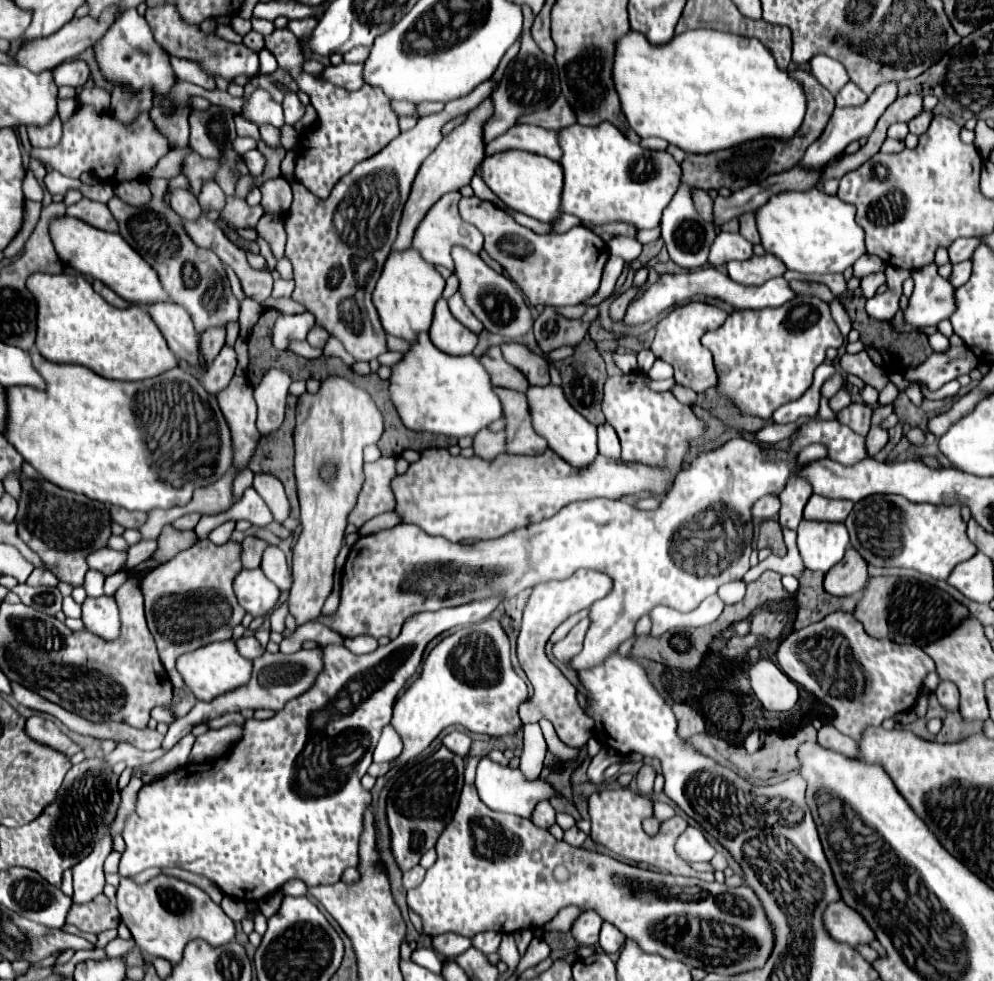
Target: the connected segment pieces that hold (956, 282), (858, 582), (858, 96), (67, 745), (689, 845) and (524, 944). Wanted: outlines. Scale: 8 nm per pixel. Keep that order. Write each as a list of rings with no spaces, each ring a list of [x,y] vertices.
[[[961,261],[961,263],[953,265],[953,273],[951,273],[953,287],[961,287],[963,283],[967,283],[969,273],[971,273],[971,261]]]
[[[853,547],[847,549],[845,557],[837,565],[833,565],[829,573],[825,573],[823,581],[825,591],[837,597],[861,593],[865,583],[867,583],[867,563]]]
[[[847,83],[835,97],[837,107],[857,107],[867,99],[867,95],[855,85],[855,83]]]
[[[37,715],[27,719],[27,733],[33,735],[35,741],[57,749],[57,751],[65,753],[67,757],[71,757],[71,755],[83,751],[83,747],[77,745],[77,743],[73,743],[67,735],[63,735],[63,733],[59,731],[59,727],[57,727],[53,721],[43,719],[43,717],[37,717]]]
[[[692,825],[677,837],[675,849],[685,861],[709,861],[715,855],[713,845],[705,839],[702,830]]]
[[[524,929],[515,932],[513,935],[515,937],[515,943],[517,943],[517,949],[519,949],[519,955],[525,955],[529,943],[534,937],[532,931],[530,929]]]

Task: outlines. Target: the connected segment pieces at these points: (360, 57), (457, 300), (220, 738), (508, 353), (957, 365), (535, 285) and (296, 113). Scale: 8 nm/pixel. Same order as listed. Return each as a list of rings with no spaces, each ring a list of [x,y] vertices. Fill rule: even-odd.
[[[355,47],[349,53],[345,53],[343,59],[345,59],[345,63],[363,63],[367,59],[367,55],[369,55],[367,47]]]
[[[455,293],[455,295],[449,299],[449,309],[451,309],[453,317],[455,317],[457,321],[461,321],[467,329],[471,329],[473,333],[481,333],[481,331],[483,331],[481,321],[467,309],[467,305],[463,303],[463,299],[461,299],[459,293]]]
[[[227,725],[223,729],[207,731],[205,735],[199,735],[191,749],[189,761],[201,763],[203,759],[217,759],[227,751],[227,745],[233,745],[241,739],[241,733],[243,733],[243,727]]]
[[[505,343],[501,351],[505,361],[517,367],[531,385],[549,385],[549,363],[541,353],[533,353],[521,343]]]
[[[951,347],[947,353],[933,353],[927,357],[927,361],[917,367],[917,381],[929,391],[937,391],[975,367],[977,357],[967,347]]]
[[[461,197],[461,217],[485,237],[485,251],[517,283],[531,305],[579,305],[591,299],[601,283],[601,271],[609,259],[607,243],[591,229],[579,225],[565,233],[539,235],[519,225],[509,213],[479,197]]]
[[[291,91],[285,93],[283,109],[285,109],[285,123],[289,123],[289,125],[297,123],[303,117],[303,113],[305,113],[305,107],[301,105],[299,97],[295,93],[291,93]]]

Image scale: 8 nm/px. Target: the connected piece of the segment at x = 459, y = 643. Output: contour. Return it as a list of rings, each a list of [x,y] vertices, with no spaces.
[[[485,619],[445,637],[425,659],[421,677],[397,699],[391,725],[403,737],[403,755],[391,765],[405,765],[423,753],[449,725],[463,725],[489,737],[515,735],[521,727],[518,709],[527,685],[509,661],[509,639],[497,619]]]

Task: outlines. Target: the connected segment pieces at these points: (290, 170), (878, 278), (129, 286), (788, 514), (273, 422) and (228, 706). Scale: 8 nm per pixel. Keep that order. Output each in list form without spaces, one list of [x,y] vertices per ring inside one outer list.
[[[287,151],[280,164],[281,176],[286,178],[287,181],[295,179],[295,161],[297,161],[297,153],[295,151]]]
[[[873,273],[869,277],[863,277],[861,279],[861,289],[863,289],[865,299],[873,297],[875,291],[877,291],[877,287],[881,287],[883,283],[885,283],[885,273]]]
[[[61,215],[49,221],[51,227],[51,241],[55,245],[55,251],[59,259],[73,269],[77,269],[83,275],[91,275],[93,279],[99,279],[109,289],[113,289],[117,295],[121,295],[127,301],[135,301],[139,305],[149,305],[155,301],[171,301],[169,295],[163,291],[157,273],[151,269],[151,265],[141,259],[119,233],[107,233],[97,227],[91,227],[89,223]]]
[[[793,477],[787,483],[785,491],[779,495],[779,501],[781,501],[779,523],[789,529],[797,529],[797,525],[803,517],[803,507],[807,505],[811,495],[813,495],[811,485],[799,477]]]
[[[269,369],[255,389],[257,397],[257,429],[261,435],[273,433],[281,427],[285,415],[285,399],[289,393],[291,377],[285,371]]]
[[[301,649],[293,655],[265,651],[261,657],[253,659],[253,677],[249,679],[249,685],[245,685],[245,689],[237,689],[237,693],[225,693],[225,697],[215,697],[209,703],[197,701],[195,707],[185,717],[179,717],[175,723],[169,725],[169,731],[163,741],[163,749],[171,749],[181,737],[191,733],[191,729],[195,725],[207,723],[225,713],[233,713],[233,711],[241,711],[241,709],[253,709],[253,711],[255,709],[273,709],[273,711],[283,709],[287,701],[303,695],[315,683],[317,673],[321,673],[321,669],[323,669],[321,649],[311,649],[311,651]]]

